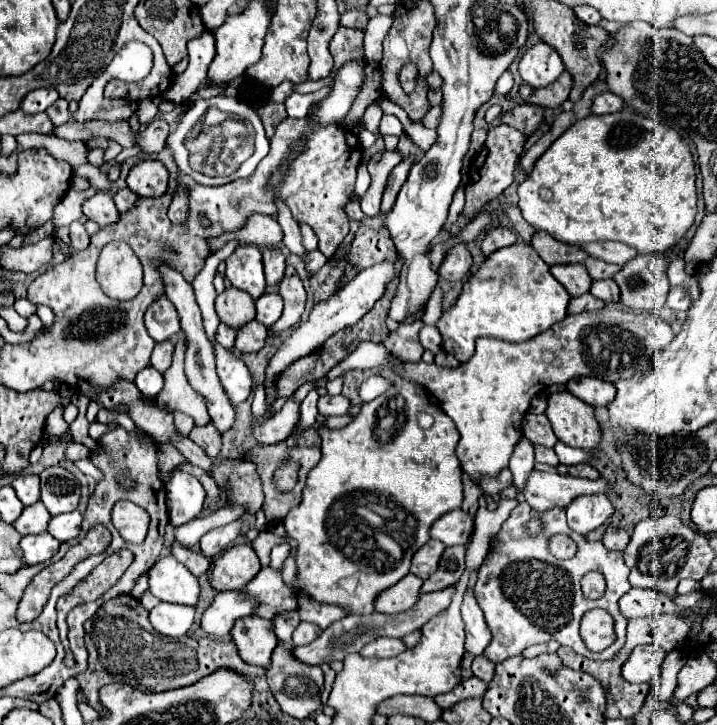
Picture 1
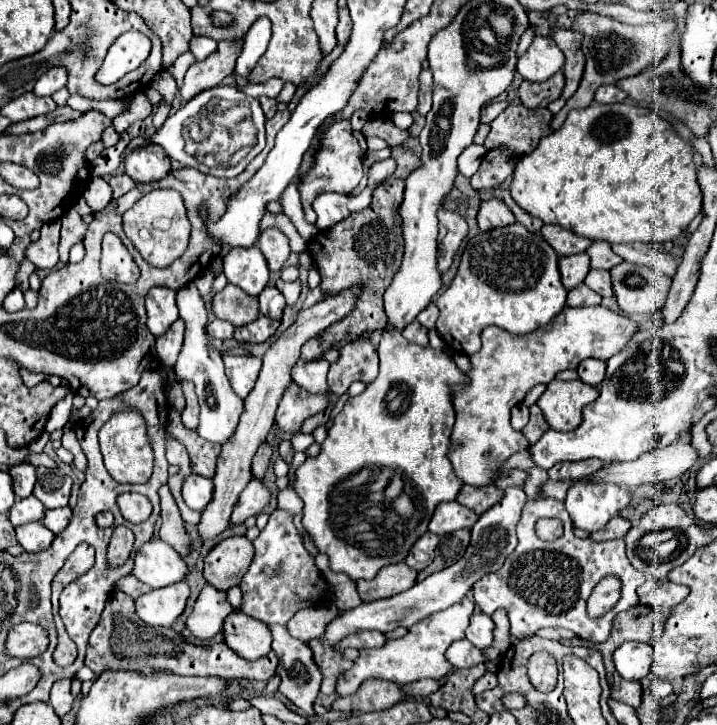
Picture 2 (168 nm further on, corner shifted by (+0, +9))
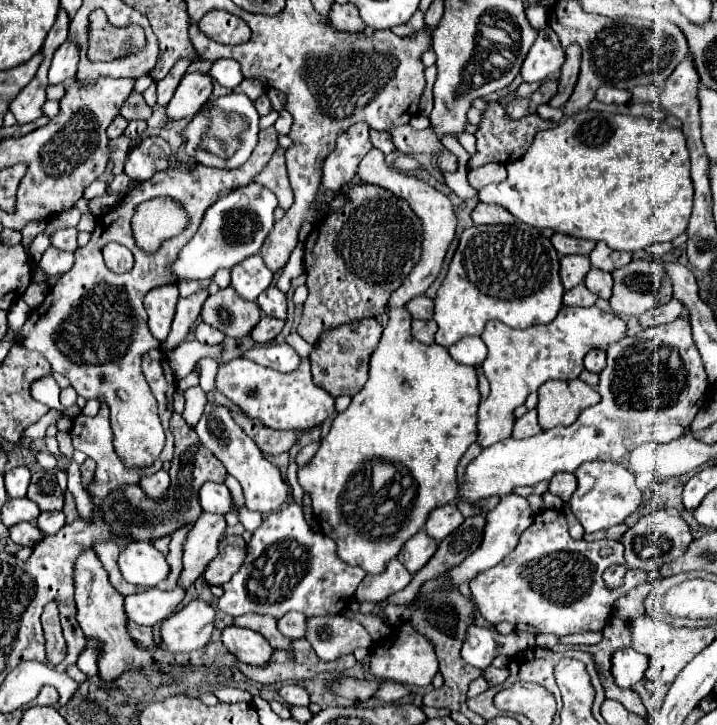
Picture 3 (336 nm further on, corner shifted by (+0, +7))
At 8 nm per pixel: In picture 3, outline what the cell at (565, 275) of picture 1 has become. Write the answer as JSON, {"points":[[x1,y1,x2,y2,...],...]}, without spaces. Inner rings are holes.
{"points":[[567,255,561,259,561,281,565,289,573,289,583,283,585,275,591,269,591,261,587,255]]}

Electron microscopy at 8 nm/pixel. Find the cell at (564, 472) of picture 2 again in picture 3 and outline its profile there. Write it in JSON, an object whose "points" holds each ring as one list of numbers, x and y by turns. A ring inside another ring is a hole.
{"points":[[557,473,549,483,549,491,561,497,565,503,571,499,575,489,577,489,577,479,573,477,573,473]]}

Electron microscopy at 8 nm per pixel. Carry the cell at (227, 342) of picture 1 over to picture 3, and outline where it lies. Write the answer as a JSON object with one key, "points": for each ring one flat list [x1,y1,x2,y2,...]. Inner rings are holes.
{"points":[[197,323,197,327,195,327,195,339,201,341,201,343,207,343,207,345,219,345,225,339,225,335,221,331,205,325,205,323]]}

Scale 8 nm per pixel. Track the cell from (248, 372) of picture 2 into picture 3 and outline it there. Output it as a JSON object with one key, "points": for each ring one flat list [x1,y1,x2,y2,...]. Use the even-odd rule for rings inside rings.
{"points":[[239,357,219,367,215,375,215,387,227,399,231,399,247,417,257,419,271,429,311,429,315,425,321,425,329,415,335,413,335,399,311,381,307,357,301,357,299,367,289,373,261,367,253,361,245,361]]}

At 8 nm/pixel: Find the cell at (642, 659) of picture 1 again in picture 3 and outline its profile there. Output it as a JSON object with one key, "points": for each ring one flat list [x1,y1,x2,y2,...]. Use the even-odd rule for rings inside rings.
{"points":[[631,647,619,649,611,657,611,673,619,687,633,687,639,683,647,669,647,657]]}

